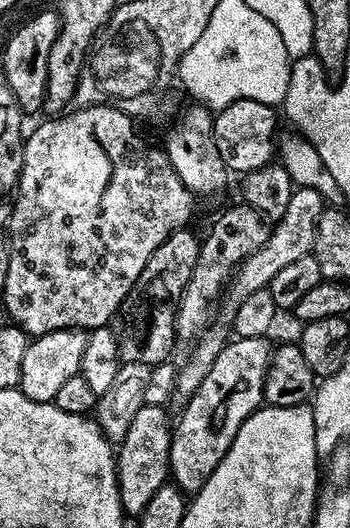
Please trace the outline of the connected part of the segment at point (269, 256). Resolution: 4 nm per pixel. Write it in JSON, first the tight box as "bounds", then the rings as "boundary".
{"bounds":[223,188,323,314],"boundary":[[[294,188],[291,203],[287,203],[287,211],[283,219],[279,219],[269,230],[267,243],[263,243],[263,247],[256,249],[233,274],[233,279],[229,282],[223,297],[226,314],[234,313],[239,303],[247,299],[247,295],[252,295],[256,289],[267,289],[271,279],[275,279],[275,275],[279,275],[279,271],[283,271],[287,263],[295,263],[295,259],[303,259],[312,254],[313,240],[317,237],[317,224],[321,218],[322,208],[323,198],[317,191]]]}

